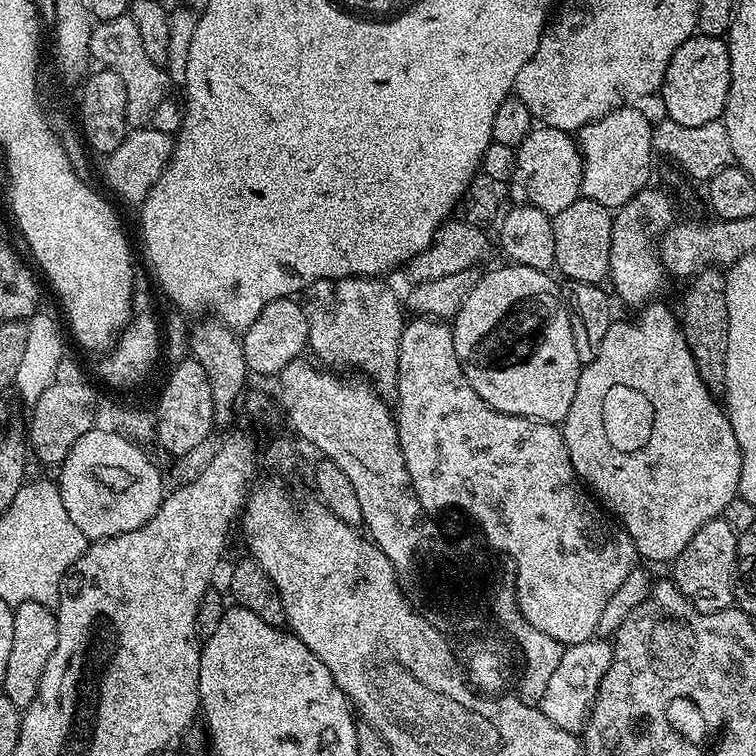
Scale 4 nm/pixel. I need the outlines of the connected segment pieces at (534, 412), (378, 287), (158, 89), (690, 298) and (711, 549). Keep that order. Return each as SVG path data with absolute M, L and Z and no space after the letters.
M511 262L505 263L505 265L505 268L496 268L493 272L485 271L478 284L470 290L470 294L462 302L461 309L457 311L451 329L454 338L454 350L458 354L458 362L466 374L470 386L474 386L476 393L494 410L498 410L502 414L525 416L531 420L545 420L548 424L559 425L564 421L570 410L570 402L574 402L574 390L578 386L578 378L582 367L578 358L578 350L574 350L574 334L570 330L568 308L564 304L564 299L560 296L557 281L552 281L548 272L539 272L530 266L522 266Z
M347 276L341 280L315 280L309 288L303 293L302 303L304 305L304 313L306 314L306 326L308 327L308 348L317 356L317 361L325 360L325 365L331 366L336 370L344 370L340 368L357 368L360 372L365 372L367 379L373 388L385 398L392 398L396 395L396 379L398 378L398 350L400 349L400 339L402 338L402 330L406 323L406 312L402 307L402 300L396 297L396 292L390 285L384 284L383 279L373 278L371 276Z
M127 14L113 21L97 23L92 30L90 50L91 59L100 63L97 65L122 78L122 86L126 86L127 123L132 126L147 125L158 105L169 99L170 81L167 71L161 65L150 62L142 46L142 37L138 34L138 26L134 26L134 18Z
M705 268L704 271L695 273L690 283L692 285L684 292L684 316L682 312L684 337L706 386L720 390L724 387L726 374L726 338L728 337L726 275L716 268Z
M717 518L706 522L690 542L686 550L678 554L671 565L671 579L676 588L699 612L721 612L733 607L736 598L736 549L738 533L724 521Z

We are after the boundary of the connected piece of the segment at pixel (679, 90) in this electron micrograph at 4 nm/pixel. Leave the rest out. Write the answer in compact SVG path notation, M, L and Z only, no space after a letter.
M694 34L678 50L666 66L664 83L659 95L664 96L667 119L682 126L706 126L706 122L721 119L730 90L730 58L728 45L719 36Z

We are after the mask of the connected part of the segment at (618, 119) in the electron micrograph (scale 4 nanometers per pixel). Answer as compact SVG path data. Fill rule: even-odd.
M625 106L607 112L605 116L599 116L591 120L586 126L582 126L578 133L580 155L584 157L584 177L582 178L581 193L587 199L598 202L610 210L621 208L630 198L634 198L649 183L648 175L652 172L652 147L653 125L639 112L639 107Z

